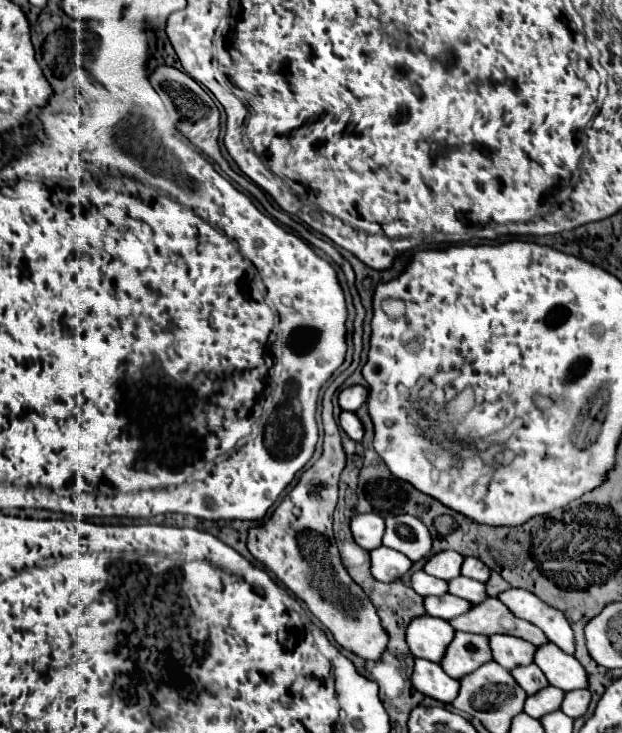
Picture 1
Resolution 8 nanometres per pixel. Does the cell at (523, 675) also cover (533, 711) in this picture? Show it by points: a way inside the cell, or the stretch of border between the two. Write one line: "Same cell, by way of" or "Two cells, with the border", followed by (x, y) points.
Two cells, with the border (528, 695), (536, 694), (539, 690), (546, 688), (548, 685)

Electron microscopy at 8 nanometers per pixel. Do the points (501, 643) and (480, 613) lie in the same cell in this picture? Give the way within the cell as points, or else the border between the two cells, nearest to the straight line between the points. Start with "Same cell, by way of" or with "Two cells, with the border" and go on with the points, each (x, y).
Two cells, with the border (489, 637), (495, 634), (508, 634), (526, 640), (527, 642), (530, 642), (533, 646), (536, 647)

